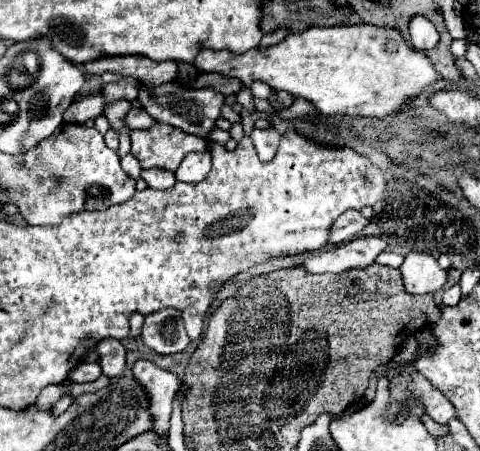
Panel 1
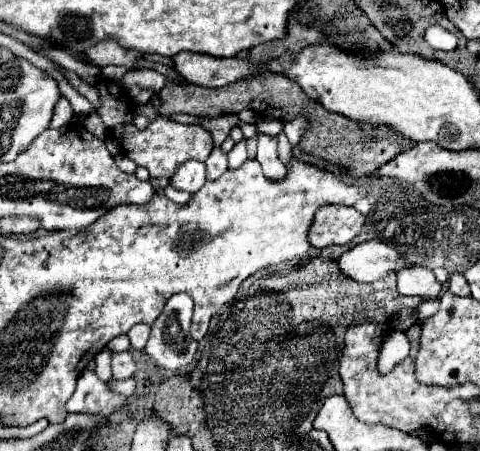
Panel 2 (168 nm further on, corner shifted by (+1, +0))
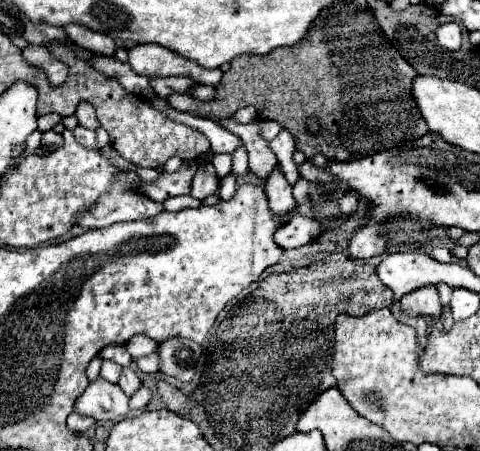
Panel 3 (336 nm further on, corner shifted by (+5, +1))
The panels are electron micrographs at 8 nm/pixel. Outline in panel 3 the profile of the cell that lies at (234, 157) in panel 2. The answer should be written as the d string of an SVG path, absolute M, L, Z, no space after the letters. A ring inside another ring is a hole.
M229 172L227 176L223 176L223 178L221 178L221 188L219 188L219 198L223 198L223 200L229 200L229 198L233 196L235 188L237 188L237 176L235 176L233 172Z

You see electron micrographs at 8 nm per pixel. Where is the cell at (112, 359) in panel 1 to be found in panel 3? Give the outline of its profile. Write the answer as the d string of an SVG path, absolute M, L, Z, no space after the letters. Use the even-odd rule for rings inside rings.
M123 368L121 370L121 378L119 378L119 386L121 386L121 390L127 396L131 396L137 390L137 386L141 386L141 380L139 380L139 376L131 368Z

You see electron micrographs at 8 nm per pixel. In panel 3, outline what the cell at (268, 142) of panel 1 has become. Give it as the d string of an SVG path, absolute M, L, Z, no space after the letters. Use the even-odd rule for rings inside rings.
M279 166L273 168L273 172L269 172L269 178L263 180L263 188L267 192L267 198L269 198L269 208L273 212L287 212L289 208L293 208L295 204L295 198L291 194L291 184L285 180L283 172Z

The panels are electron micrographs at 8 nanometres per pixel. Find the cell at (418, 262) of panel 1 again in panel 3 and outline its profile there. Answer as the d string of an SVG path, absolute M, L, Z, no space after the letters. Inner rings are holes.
M423 286L421 290L413 290L413 294L405 294L399 300L401 310L413 316L429 316L429 318L439 318L443 304L439 300L437 286Z

